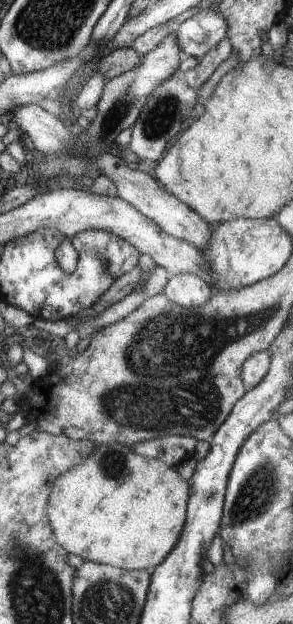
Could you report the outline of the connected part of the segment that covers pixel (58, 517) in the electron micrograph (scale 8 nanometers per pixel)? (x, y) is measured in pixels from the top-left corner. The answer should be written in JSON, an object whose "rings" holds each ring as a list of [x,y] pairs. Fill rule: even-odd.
{"rings":[[[96,443],[81,464],[54,480],[46,513],[56,541],[69,554],[152,573],[181,536],[188,500],[189,482],[180,477],[176,467],[144,457],[129,445]]]}

